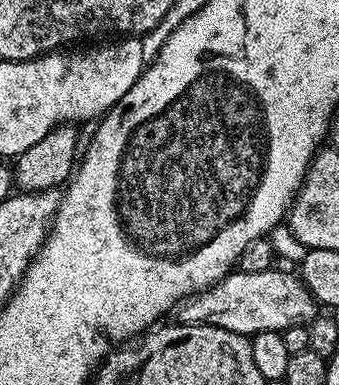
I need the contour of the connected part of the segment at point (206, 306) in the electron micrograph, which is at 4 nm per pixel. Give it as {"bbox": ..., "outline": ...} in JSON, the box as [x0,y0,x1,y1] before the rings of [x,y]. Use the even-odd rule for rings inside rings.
{"bbox":[176,269,319,337],"outline":[[[237,269],[220,279],[214,287],[190,295],[176,308],[178,324],[203,324],[218,326],[252,337],[264,331],[283,332],[292,327],[303,327],[312,323],[319,314],[319,304],[305,283],[289,271],[270,269],[249,273]]]}

